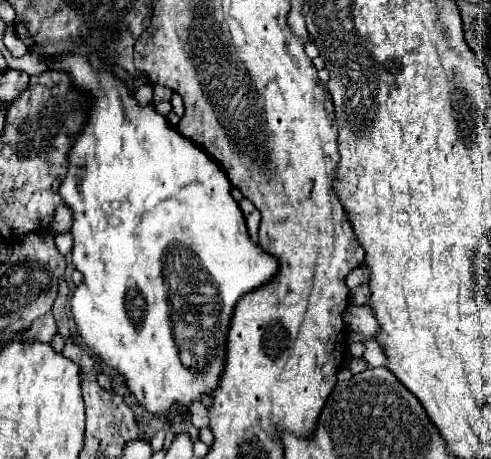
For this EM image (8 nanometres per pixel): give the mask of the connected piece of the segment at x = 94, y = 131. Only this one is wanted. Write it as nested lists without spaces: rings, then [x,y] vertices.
[[[68,54],[64,60],[52,60],[50,68],[52,70],[66,70],[70,78],[76,78],[76,86],[86,90],[88,94],[94,96],[90,120],[84,128],[84,134],[78,136],[76,146],[70,150],[70,166],[68,166],[68,176],[60,186],[60,196],[64,202],[74,210],[74,224],[72,224],[72,234],[74,234],[74,246],[72,246],[72,260],[74,266],[84,274],[84,282],[74,290],[72,294],[72,316],[78,328],[78,334],[84,338],[86,346],[102,358],[108,366],[112,366],[122,378],[130,394],[136,398],[140,406],[144,406],[146,412],[152,416],[162,416],[166,418],[170,410],[176,410],[178,416],[184,416],[190,412],[190,406],[194,402],[200,402],[204,396],[210,396],[218,384],[220,376],[224,372],[224,358],[226,358],[226,336],[230,328],[230,318],[232,312],[238,304],[238,300],[268,284],[272,276],[278,274],[278,262],[276,258],[268,256],[268,252],[260,250],[258,244],[252,242],[244,216],[236,204],[236,200],[230,196],[230,182],[224,174],[224,170],[208,156],[204,154],[202,148],[192,144],[192,140],[182,138],[174,128],[168,126],[166,118],[154,110],[154,106],[138,106],[134,96],[128,92],[124,82],[116,78],[114,74],[108,74],[104,68],[100,68],[102,60],[92,54],[92,56],[82,56],[82,54]]]

